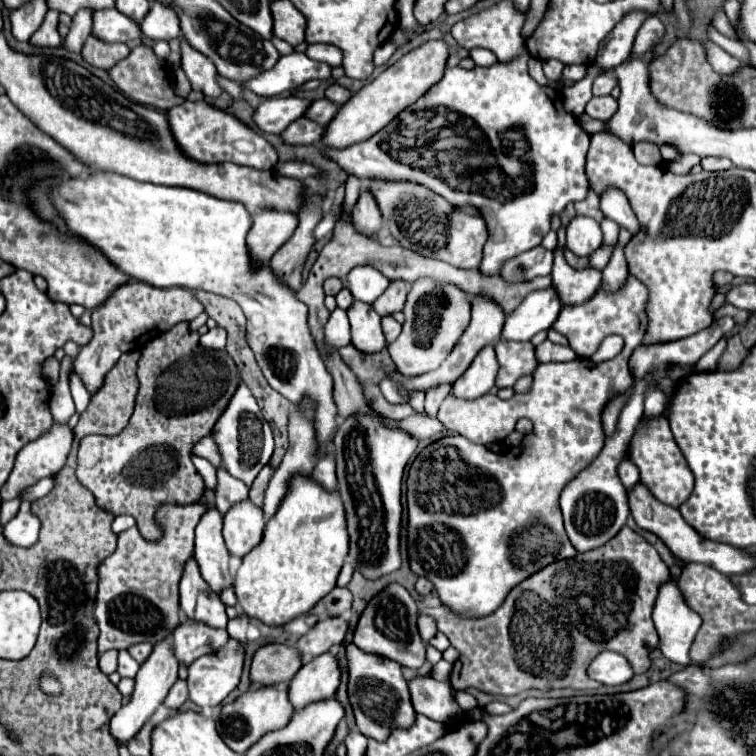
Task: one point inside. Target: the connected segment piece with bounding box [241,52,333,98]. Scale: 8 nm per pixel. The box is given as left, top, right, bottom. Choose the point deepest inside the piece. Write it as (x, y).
(292, 70)

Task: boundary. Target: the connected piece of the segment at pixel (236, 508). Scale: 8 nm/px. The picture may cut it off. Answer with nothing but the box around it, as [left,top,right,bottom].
[223,498,263,558]

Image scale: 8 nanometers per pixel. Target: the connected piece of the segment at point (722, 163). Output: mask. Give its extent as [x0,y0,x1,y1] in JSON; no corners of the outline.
[703,158,733,172]

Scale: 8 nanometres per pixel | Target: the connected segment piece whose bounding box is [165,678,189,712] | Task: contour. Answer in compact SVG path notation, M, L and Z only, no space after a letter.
M179 678L179 680L173 684L173 688L169 690L169 694L167 694L167 698L165 698L165 706L171 708L171 712L175 712L187 698L189 698L189 696L187 696L187 682Z

